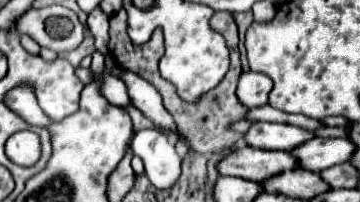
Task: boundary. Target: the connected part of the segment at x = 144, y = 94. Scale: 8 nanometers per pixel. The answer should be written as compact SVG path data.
M123 72L121 80L127 84L127 90L129 90L129 96L131 96L135 108L139 108L161 130L177 132L171 114L165 110L165 106L161 102L161 94L147 80L141 80L137 74L131 74L131 72Z

